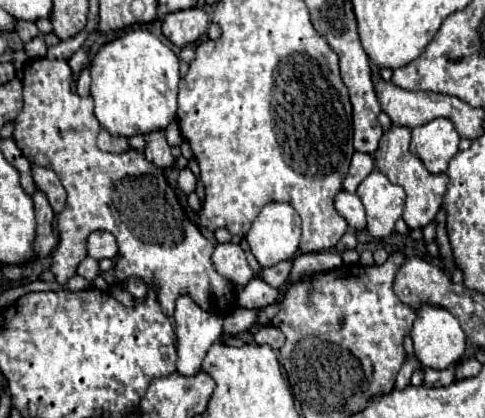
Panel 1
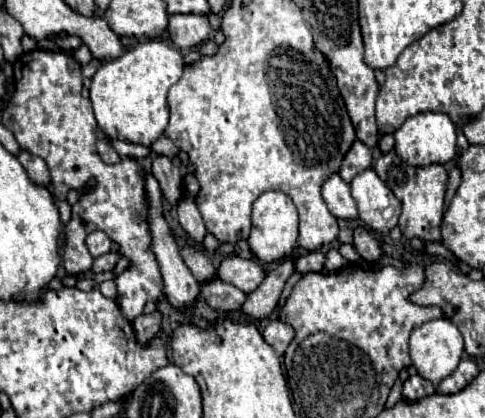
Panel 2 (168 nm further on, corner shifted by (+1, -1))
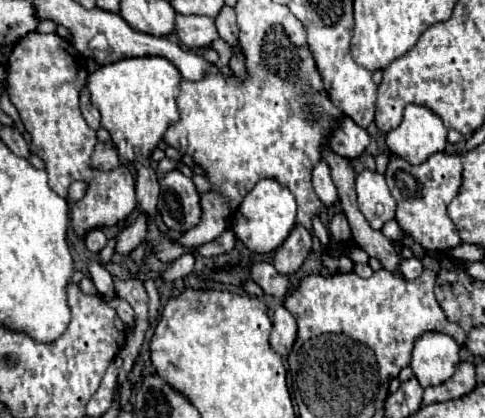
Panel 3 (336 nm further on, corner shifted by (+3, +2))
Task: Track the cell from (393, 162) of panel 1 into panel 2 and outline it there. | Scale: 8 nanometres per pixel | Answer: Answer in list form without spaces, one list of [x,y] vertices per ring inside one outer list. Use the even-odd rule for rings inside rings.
[[[391,149],[387,153],[381,153],[375,159],[373,169],[403,205],[403,213],[399,217],[401,233],[407,239],[419,237],[423,241],[439,241],[441,239],[441,219],[443,219],[443,197],[445,197],[445,187],[447,187],[447,171],[443,169],[443,165],[431,165],[431,169],[413,167],[405,163],[395,153],[395,149]]]

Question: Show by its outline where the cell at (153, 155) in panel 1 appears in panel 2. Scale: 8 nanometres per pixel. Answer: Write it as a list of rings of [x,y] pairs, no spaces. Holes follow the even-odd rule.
[[[157,155],[157,157],[153,159],[151,173],[153,173],[153,177],[159,181],[163,195],[165,195],[169,201],[177,203],[183,193],[181,193],[181,173],[179,173],[179,169],[173,165],[173,161],[171,161],[169,157],[165,157],[165,155]]]

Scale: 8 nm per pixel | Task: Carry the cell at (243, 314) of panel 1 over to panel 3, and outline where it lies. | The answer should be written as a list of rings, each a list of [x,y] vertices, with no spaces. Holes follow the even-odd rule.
[[[295,224],[285,242],[275,250],[275,268],[281,274],[295,274],[301,268],[305,256],[311,252],[311,238],[313,236],[305,226]]]

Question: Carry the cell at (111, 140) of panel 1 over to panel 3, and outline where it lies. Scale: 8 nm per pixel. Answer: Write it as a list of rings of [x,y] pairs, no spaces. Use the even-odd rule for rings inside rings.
[[[97,142],[95,150],[91,154],[91,168],[109,172],[117,166],[119,166],[119,158],[117,158],[117,150],[113,150],[111,142]]]

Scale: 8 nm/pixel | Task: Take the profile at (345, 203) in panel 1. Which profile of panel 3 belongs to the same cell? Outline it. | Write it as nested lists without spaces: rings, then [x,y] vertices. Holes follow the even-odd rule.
[[[319,162],[313,172],[311,172],[311,182],[313,182],[313,190],[315,194],[319,196],[319,200],[325,204],[325,206],[331,206],[339,200],[337,196],[337,188],[335,184],[331,182],[331,174],[329,174],[329,166],[325,162]]]

